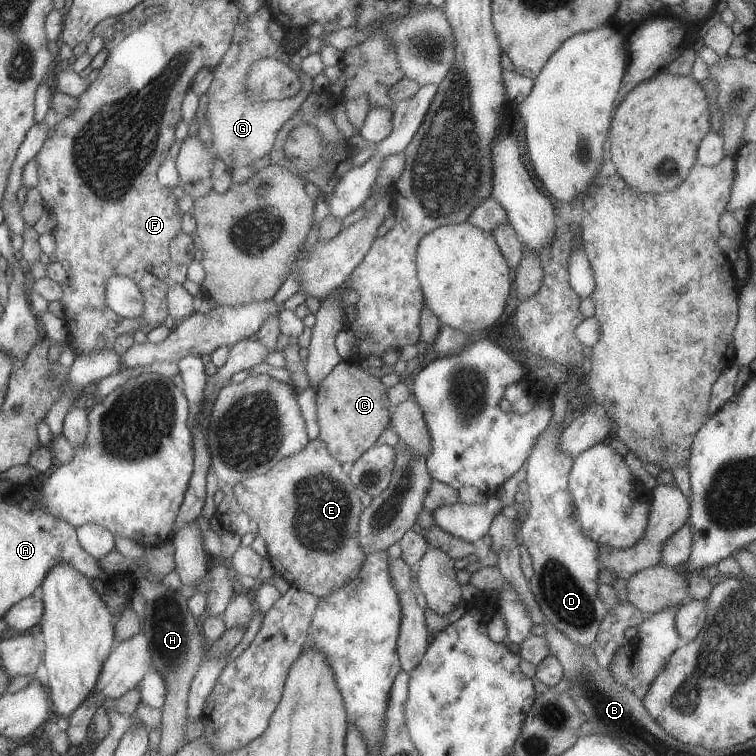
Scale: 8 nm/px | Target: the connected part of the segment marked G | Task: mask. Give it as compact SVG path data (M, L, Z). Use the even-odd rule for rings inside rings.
M261 5L257 12L247 14L245 20L234 27L229 47L223 54L221 63L215 68L213 79L205 93L209 99L205 116L212 135L214 156L221 160L229 170L251 165L255 160L267 155L275 145L275 141L278 140L282 125L294 116L312 90L312 78L306 76L299 66L292 65L290 56L269 36L267 26L270 21L273 19L269 10ZM263 55L271 55L277 62L289 65L291 70L297 74L300 79L300 90L295 96L289 99L258 102L248 98L246 89L242 87L236 76L249 69L249 66Z

